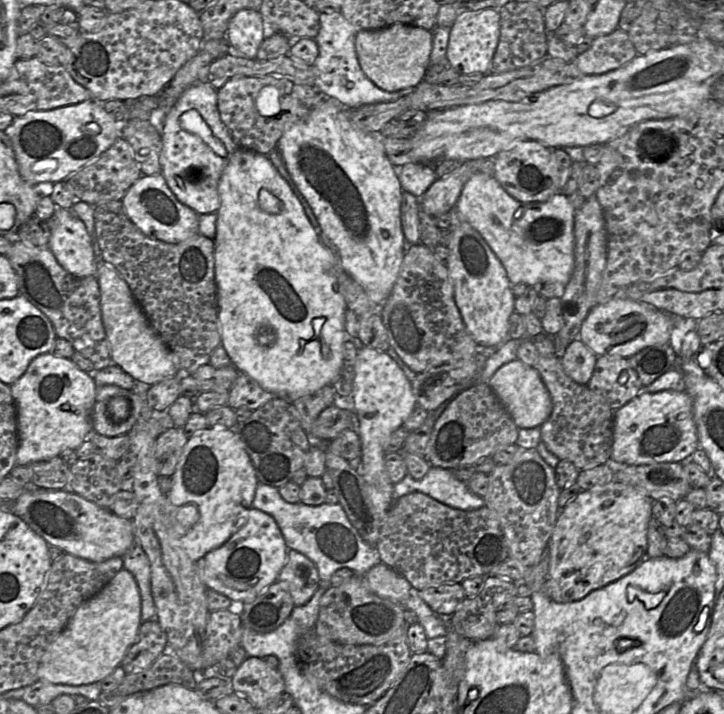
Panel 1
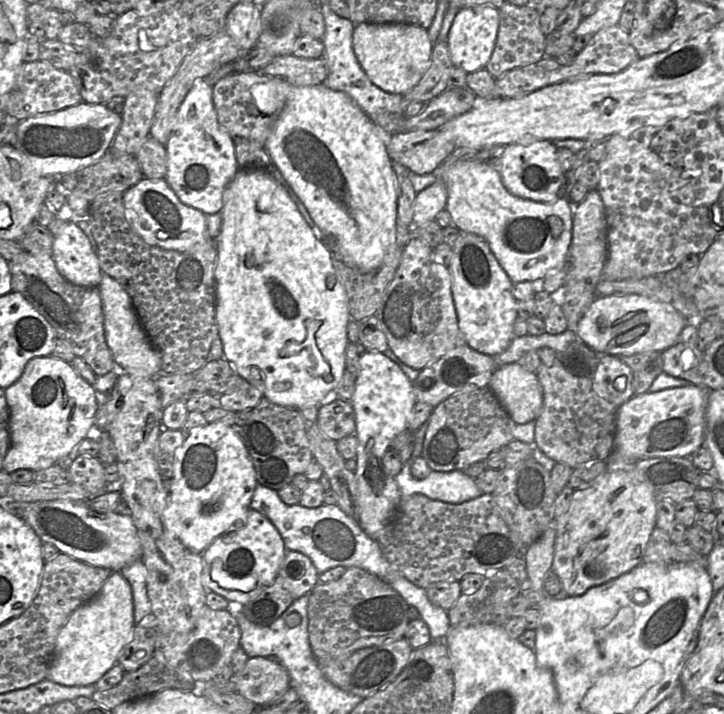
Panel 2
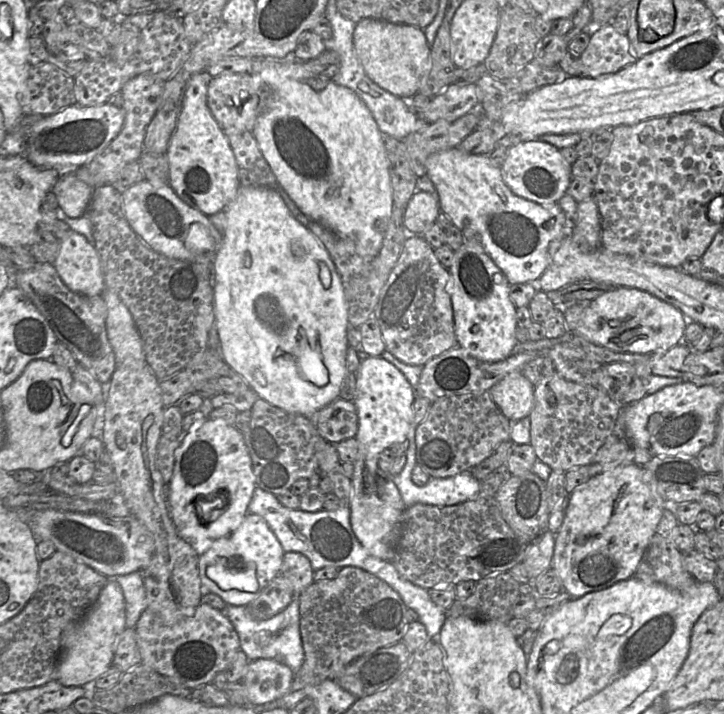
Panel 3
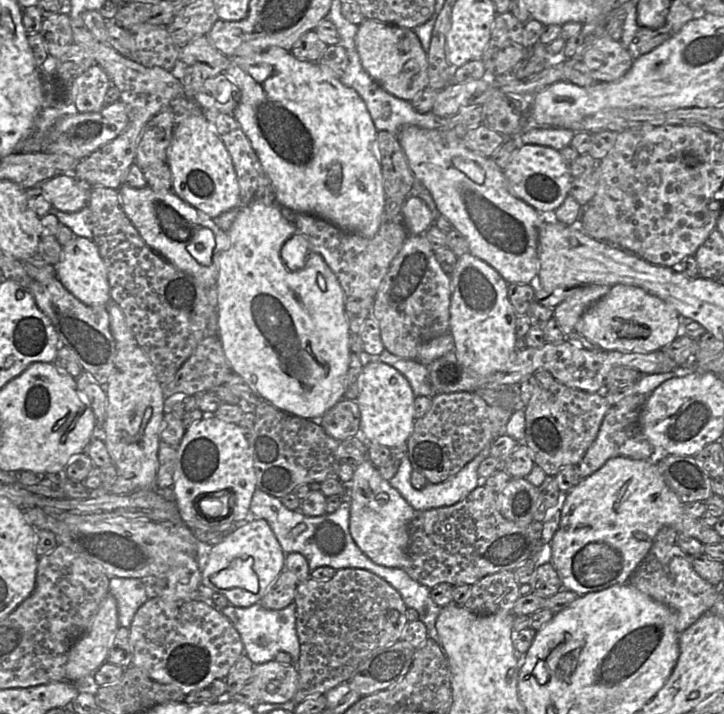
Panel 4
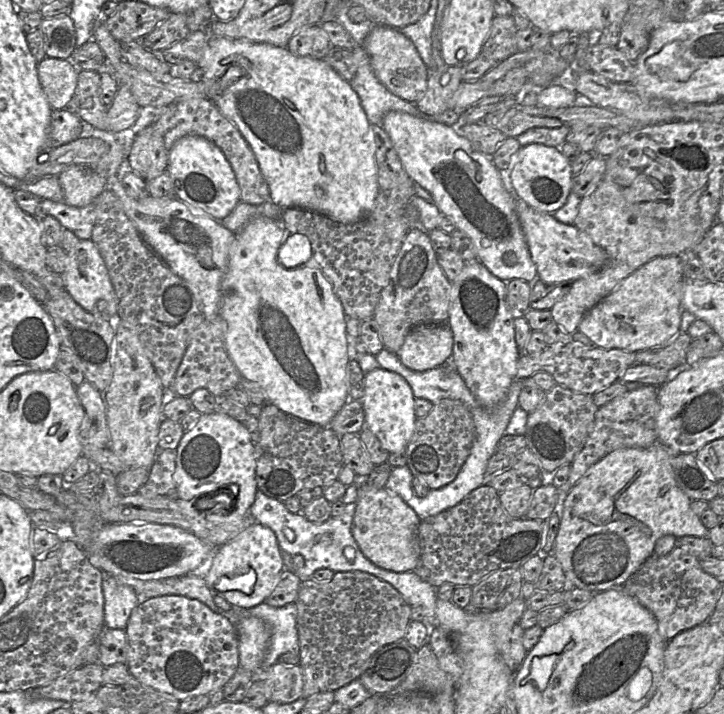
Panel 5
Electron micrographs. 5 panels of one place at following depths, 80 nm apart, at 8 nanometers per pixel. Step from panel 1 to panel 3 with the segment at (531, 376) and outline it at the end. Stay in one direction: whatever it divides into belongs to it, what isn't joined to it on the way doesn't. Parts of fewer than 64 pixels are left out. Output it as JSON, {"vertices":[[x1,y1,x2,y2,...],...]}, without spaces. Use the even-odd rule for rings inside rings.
{"vertices":[[522,371,512,372,489,390,502,414,511,422,529,417,534,405,535,386]]}

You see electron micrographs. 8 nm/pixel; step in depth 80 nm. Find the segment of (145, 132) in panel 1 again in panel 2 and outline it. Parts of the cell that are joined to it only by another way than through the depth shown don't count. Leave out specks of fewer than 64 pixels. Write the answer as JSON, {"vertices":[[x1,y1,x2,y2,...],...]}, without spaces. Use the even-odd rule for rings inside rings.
{"vertices":[[149,136,136,154,143,176,148,179,165,179,167,151,165,145]]}

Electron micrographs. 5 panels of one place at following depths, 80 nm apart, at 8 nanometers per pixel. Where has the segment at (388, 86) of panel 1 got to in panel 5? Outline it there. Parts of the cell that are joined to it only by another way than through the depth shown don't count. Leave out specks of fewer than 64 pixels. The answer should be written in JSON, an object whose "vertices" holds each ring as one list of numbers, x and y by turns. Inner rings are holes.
{"vertices":[[376,24,365,39,365,49,375,76,391,93,413,104,423,97,428,68,413,42,399,29]]}

